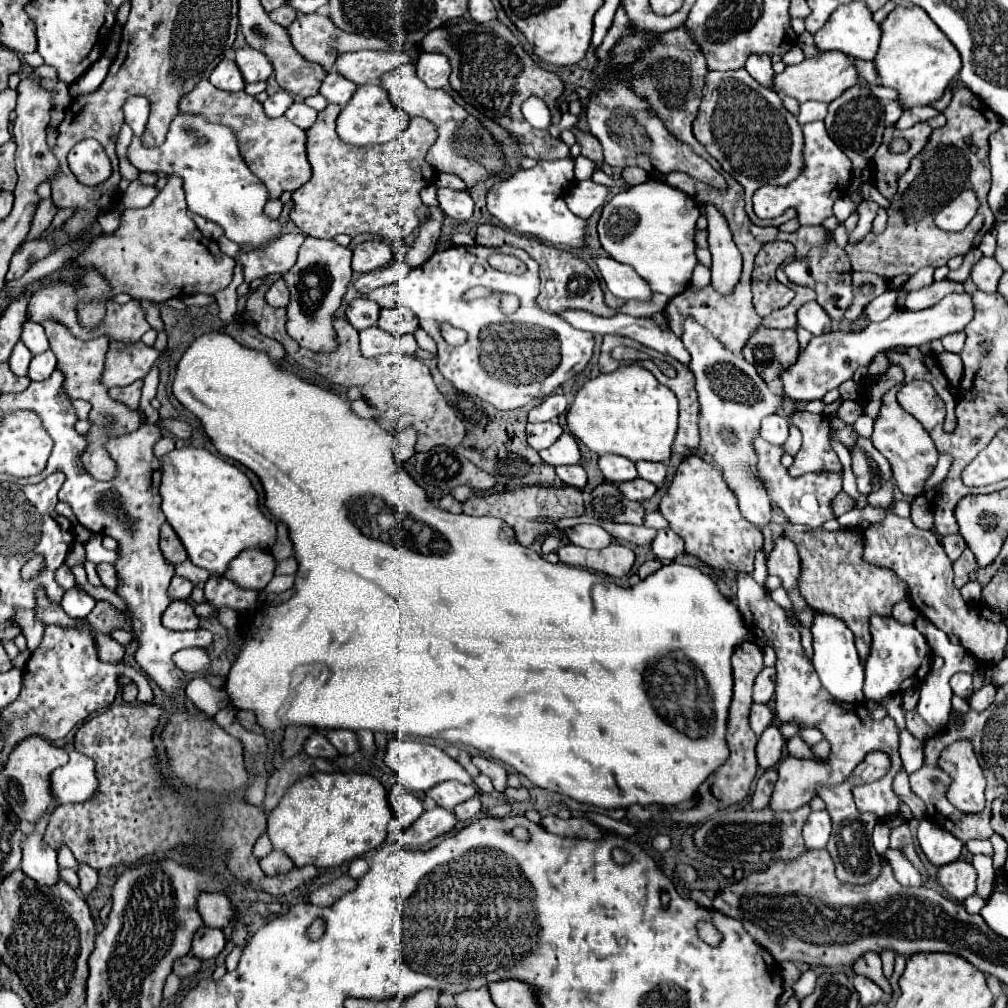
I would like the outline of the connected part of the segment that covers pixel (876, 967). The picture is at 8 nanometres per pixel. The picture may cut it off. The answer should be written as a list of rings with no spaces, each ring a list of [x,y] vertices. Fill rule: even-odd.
[[[866,952],[858,958],[858,962],[852,966],[852,970],[856,974],[862,974],[870,980],[874,980],[886,994],[892,994],[892,986],[888,982],[888,978],[882,974],[882,962],[880,962],[880,954],[876,952]]]

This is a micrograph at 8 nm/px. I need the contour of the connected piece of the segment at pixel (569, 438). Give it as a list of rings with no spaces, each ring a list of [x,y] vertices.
[[[564,432],[554,446],[540,452],[540,458],[550,466],[562,466],[562,464],[578,464],[580,450],[576,444],[576,438],[570,432]]]

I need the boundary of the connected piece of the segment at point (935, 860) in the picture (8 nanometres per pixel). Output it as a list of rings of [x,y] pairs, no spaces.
[[[930,820],[920,822],[918,842],[920,842],[922,852],[926,854],[926,858],[934,866],[944,866],[944,864],[950,864],[950,862],[958,860],[960,850],[964,846],[962,840],[958,840],[948,830],[944,830],[942,826],[938,826]]]

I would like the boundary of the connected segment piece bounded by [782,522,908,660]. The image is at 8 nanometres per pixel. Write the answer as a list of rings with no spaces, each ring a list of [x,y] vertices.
[[[784,522],[782,528],[784,536],[798,546],[802,558],[802,598],[812,610],[840,618],[856,636],[860,660],[866,660],[866,654],[870,652],[870,616],[890,616],[894,604],[908,598],[908,586],[890,568],[872,566],[862,558],[864,534],[860,528],[838,528],[828,532],[824,528],[810,528],[792,522]]]

